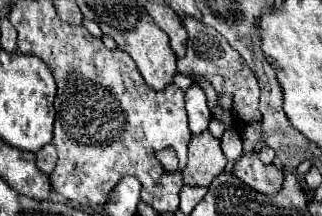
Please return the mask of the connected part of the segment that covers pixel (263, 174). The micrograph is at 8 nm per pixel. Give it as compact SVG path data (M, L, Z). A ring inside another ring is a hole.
M250 152L250 154L242 154L232 172L244 182L248 184L252 190L256 192L262 192L262 194L276 194L282 186L282 180L284 180L284 174L282 174L282 168L276 166L276 164L264 164L260 158L258 158L258 152Z

